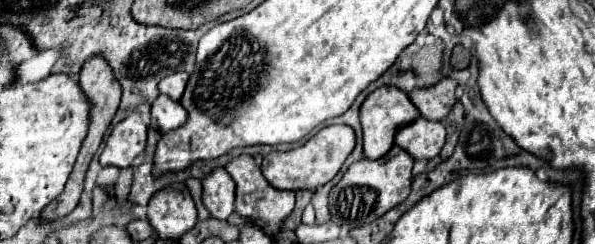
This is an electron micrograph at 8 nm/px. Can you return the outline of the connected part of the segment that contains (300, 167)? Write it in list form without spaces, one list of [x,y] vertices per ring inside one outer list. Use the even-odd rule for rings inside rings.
[[[331,125],[321,129],[317,135],[313,135],[309,141],[305,141],[301,147],[291,151],[271,151],[263,157],[263,175],[265,179],[277,187],[277,189],[311,189],[315,191],[319,185],[331,181],[337,171],[341,169],[343,161],[355,147],[355,133],[349,125]]]

